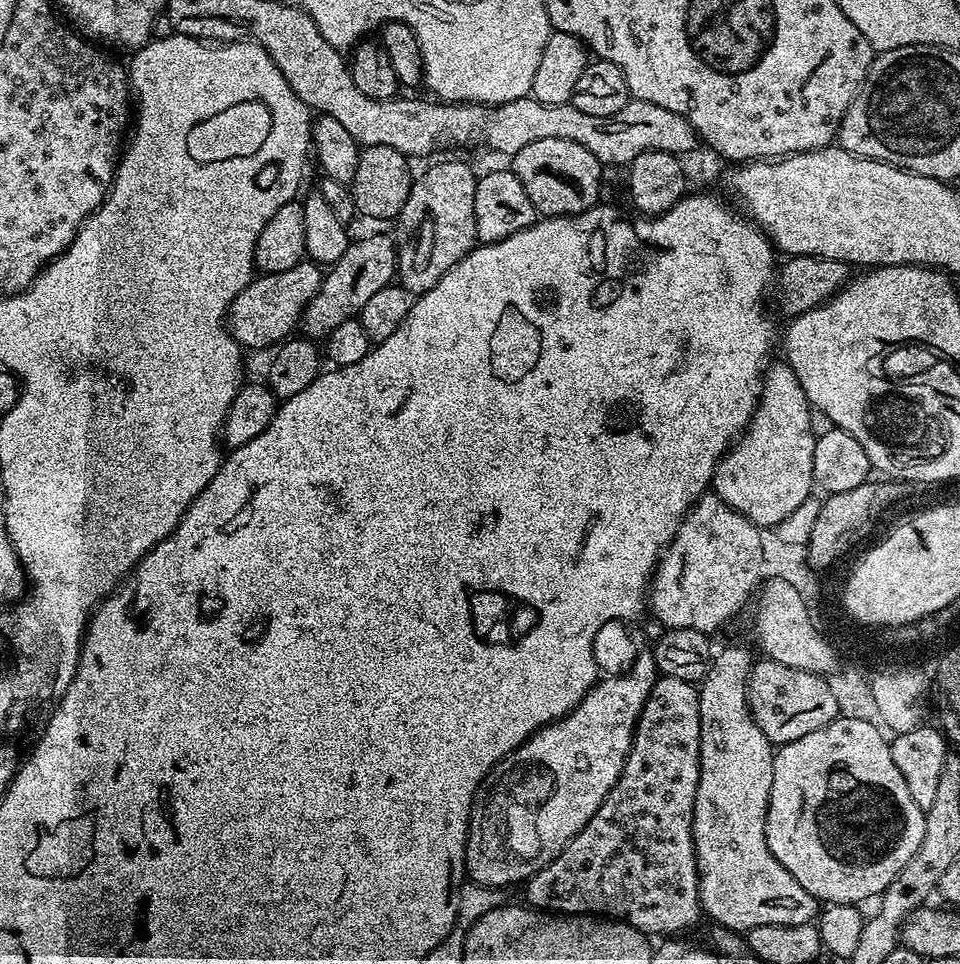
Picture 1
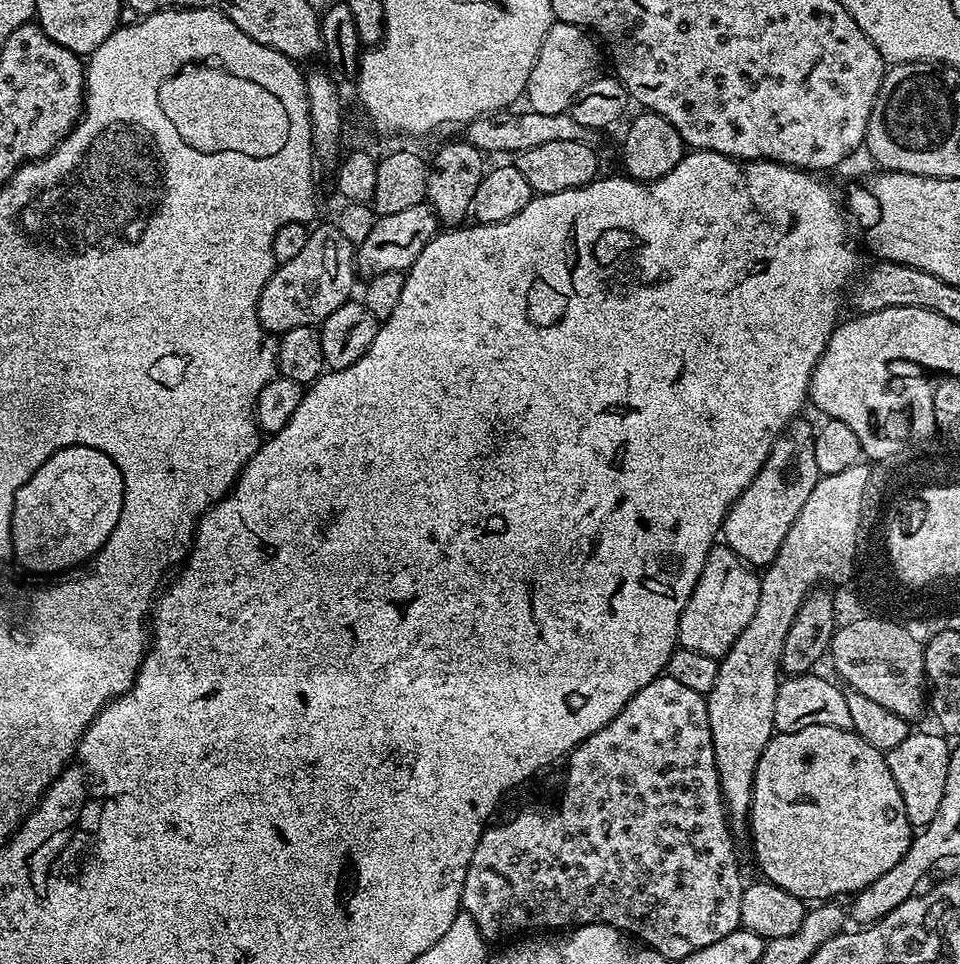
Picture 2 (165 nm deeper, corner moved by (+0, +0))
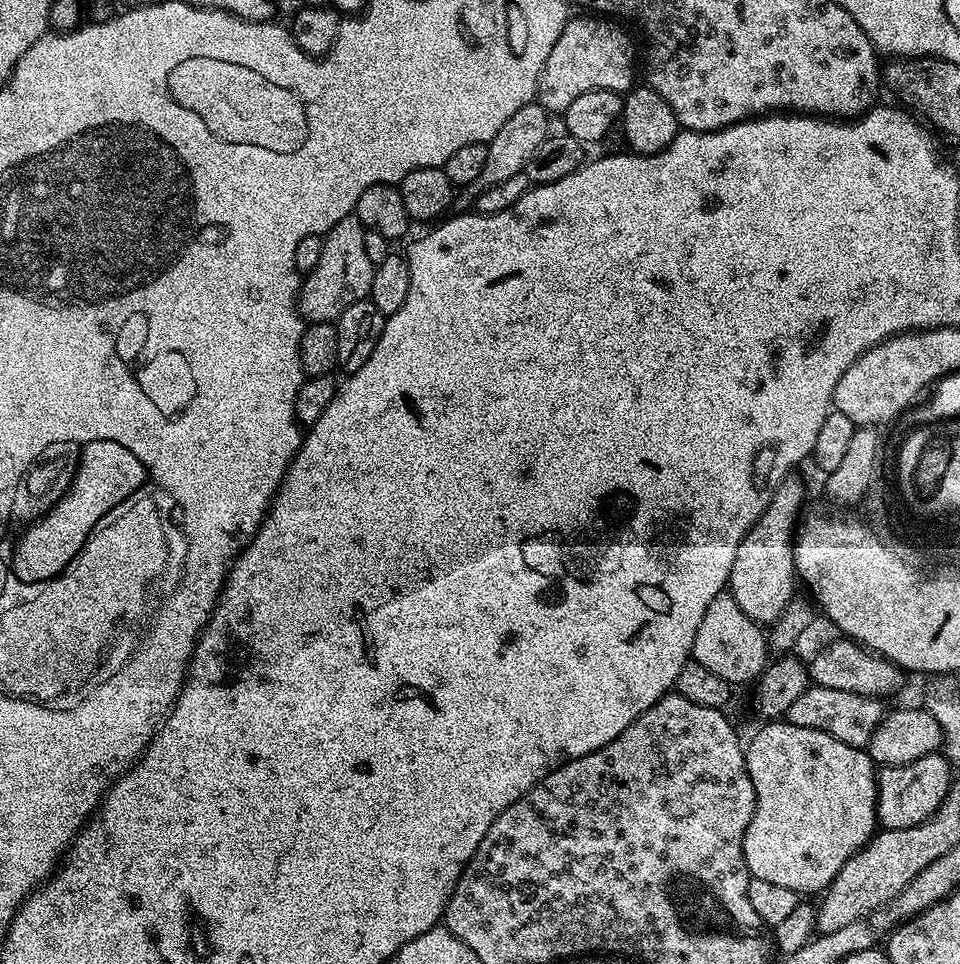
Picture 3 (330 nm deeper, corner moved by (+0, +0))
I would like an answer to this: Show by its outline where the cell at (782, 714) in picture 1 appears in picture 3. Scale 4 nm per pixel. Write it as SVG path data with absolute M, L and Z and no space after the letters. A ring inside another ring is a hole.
M810 686L795 702L790 705L786 720L794 726L802 726L806 730L822 730L838 742L846 742L846 746L867 749L870 734L886 715L886 708L880 705L881 701L875 696L863 696L847 690L827 689L826 686Z

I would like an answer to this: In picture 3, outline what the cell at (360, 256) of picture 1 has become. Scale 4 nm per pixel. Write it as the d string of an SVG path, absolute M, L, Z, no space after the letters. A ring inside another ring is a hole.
M535 102L522 106L522 110L517 110L502 125L502 130L498 130L498 134L494 134L494 138L488 141L486 163L482 165L482 174L478 174L474 182L463 185L453 195L451 211L456 214L467 213L475 205L478 197L486 190L490 190L490 186L498 186L498 182L506 182L506 178L514 178L514 174L525 171L534 154L538 154L538 146L542 146L542 142L550 135L548 120L550 113Z

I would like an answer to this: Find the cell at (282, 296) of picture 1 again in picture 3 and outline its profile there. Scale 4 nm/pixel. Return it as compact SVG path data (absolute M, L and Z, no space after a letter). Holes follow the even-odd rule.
M355 214L342 218L324 236L318 266L303 277L298 297L298 311L308 324L330 324L340 317L346 306L365 299L370 290L373 264L366 255L365 229Z

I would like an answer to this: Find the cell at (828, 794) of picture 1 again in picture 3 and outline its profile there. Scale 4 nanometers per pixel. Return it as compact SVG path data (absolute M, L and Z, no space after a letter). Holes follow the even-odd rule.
M783 719L773 720L760 727L764 728L758 729L756 737L750 742L747 741L746 744L748 773L750 774L750 782L754 782L754 794L756 795L754 818L750 818L750 826L744 835L746 866L753 877L766 878L766 882L775 882L778 886L787 886L788 889L801 894L807 894L807 892L823 893L828 885L832 883L832 879L838 874L838 870L842 870L842 866L846 866L846 862L855 852L859 852L861 848L865 848L868 845L868 841L872 839L874 833L877 831L877 765L872 763L865 749L846 746L846 742L838 742L838 738L834 738L822 730L806 730L802 726L794 726Z

